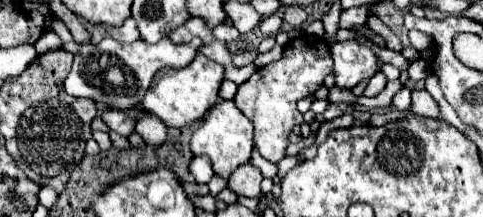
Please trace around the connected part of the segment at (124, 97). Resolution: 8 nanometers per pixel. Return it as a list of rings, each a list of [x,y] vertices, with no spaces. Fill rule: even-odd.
[[[106,37],[98,45],[90,45],[90,43],[76,45],[76,49],[72,49],[72,53],[76,55],[72,73],[64,81],[66,93],[72,97],[88,97],[88,99],[94,99],[96,103],[106,103],[108,107],[116,107],[116,109],[138,107],[144,93],[150,87],[154,73],[162,67],[172,67],[172,69],[186,67],[194,59],[196,49],[200,45],[202,45],[202,41],[198,41],[198,39],[194,39],[186,45],[176,45],[168,37],[162,37],[162,41],[158,41],[154,45],[150,45],[142,39],[122,45],[120,41],[114,41],[112,37]],[[100,65],[108,65],[106,81],[104,81],[104,73],[102,73]]]

